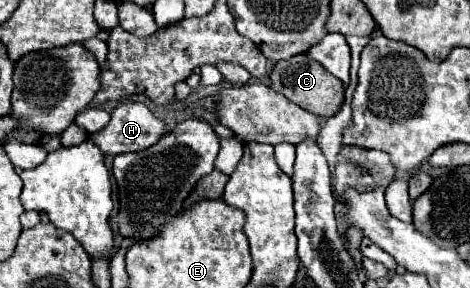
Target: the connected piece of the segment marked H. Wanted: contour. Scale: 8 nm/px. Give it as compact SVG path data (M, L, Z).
M128 101L128 103L118 105L116 109L112 109L108 125L102 131L98 131L98 133L94 133L90 137L94 139L96 147L102 151L104 157L116 157L120 153L144 151L144 149L152 147L164 133L166 133L164 119L158 119L144 103L140 103L140 101Z

